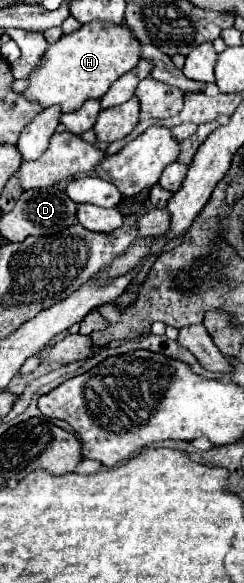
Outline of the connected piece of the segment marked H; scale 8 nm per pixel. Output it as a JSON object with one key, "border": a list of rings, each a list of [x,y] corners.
{"border":[[[98,22],[82,24],[80,30],[62,36],[46,50],[40,64],[28,76],[30,86],[24,96],[44,108],[58,104],[62,112],[72,112],[88,98],[102,98],[116,78],[138,64],[140,56],[142,44],[134,40],[134,34],[124,24],[118,24],[118,28],[106,28],[106,24]]]}

